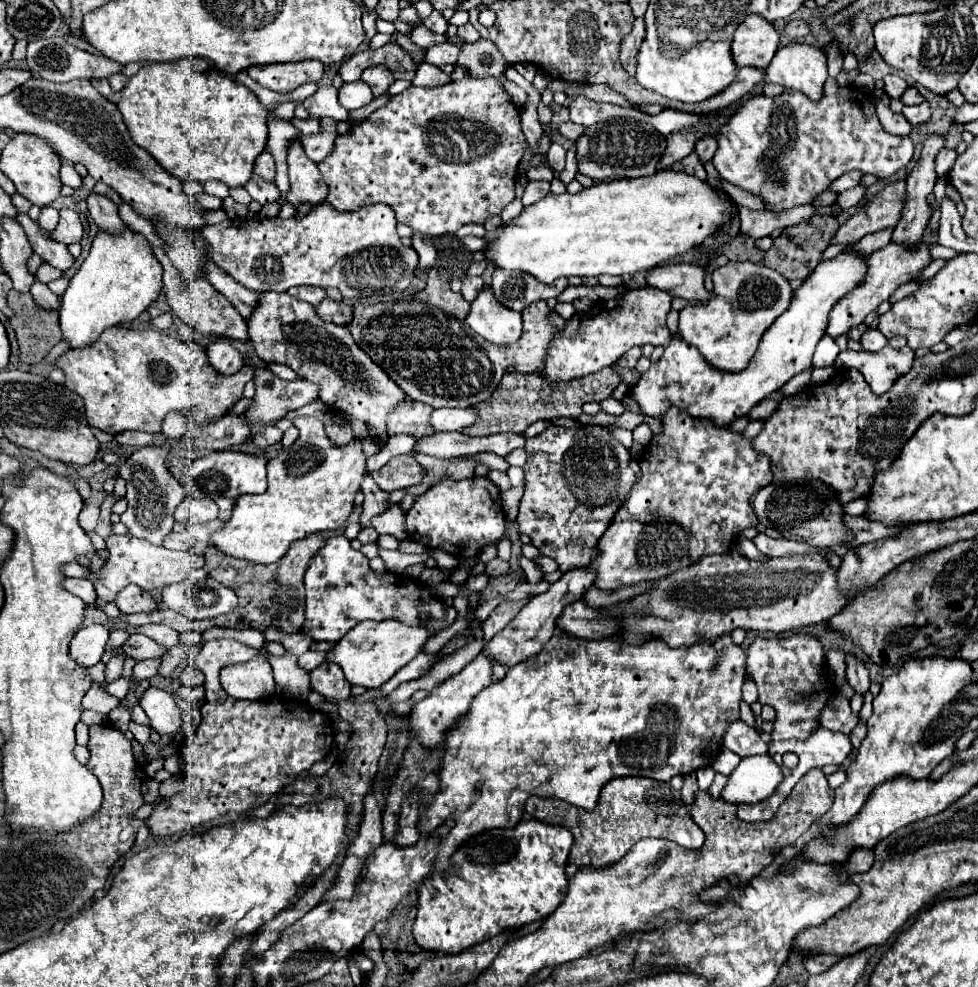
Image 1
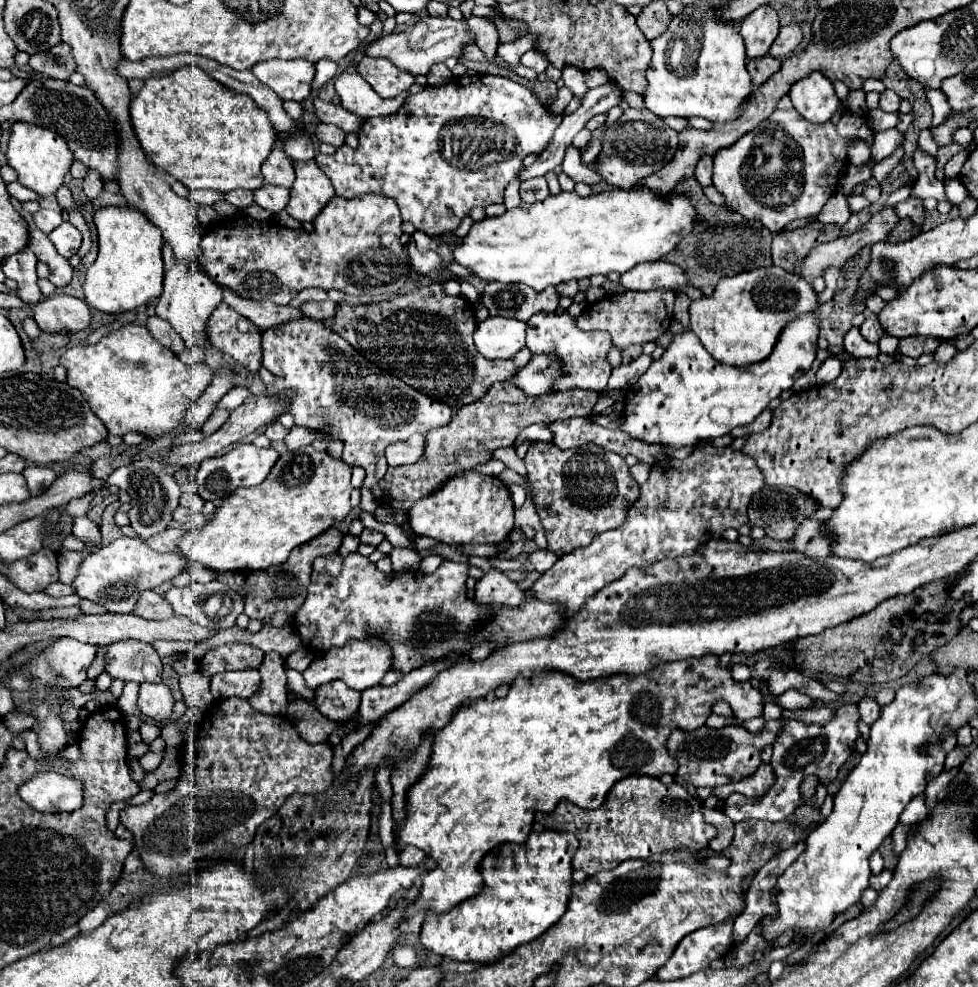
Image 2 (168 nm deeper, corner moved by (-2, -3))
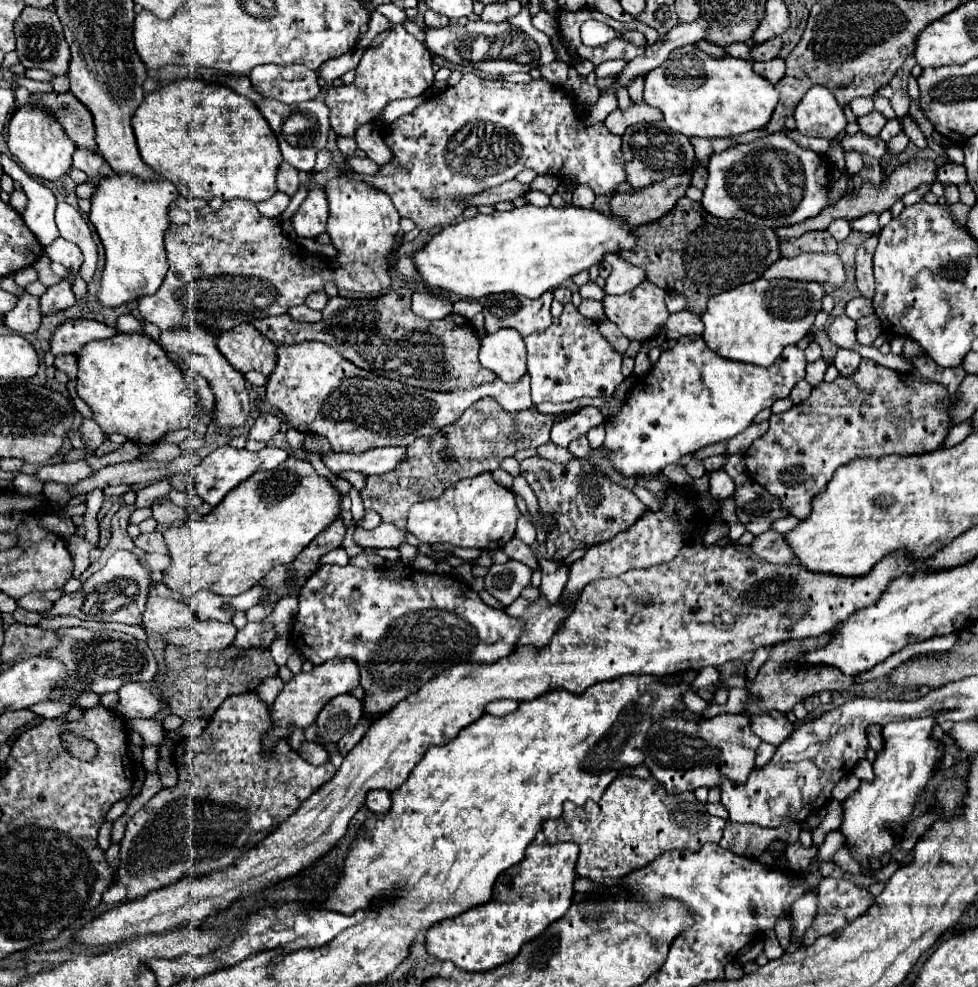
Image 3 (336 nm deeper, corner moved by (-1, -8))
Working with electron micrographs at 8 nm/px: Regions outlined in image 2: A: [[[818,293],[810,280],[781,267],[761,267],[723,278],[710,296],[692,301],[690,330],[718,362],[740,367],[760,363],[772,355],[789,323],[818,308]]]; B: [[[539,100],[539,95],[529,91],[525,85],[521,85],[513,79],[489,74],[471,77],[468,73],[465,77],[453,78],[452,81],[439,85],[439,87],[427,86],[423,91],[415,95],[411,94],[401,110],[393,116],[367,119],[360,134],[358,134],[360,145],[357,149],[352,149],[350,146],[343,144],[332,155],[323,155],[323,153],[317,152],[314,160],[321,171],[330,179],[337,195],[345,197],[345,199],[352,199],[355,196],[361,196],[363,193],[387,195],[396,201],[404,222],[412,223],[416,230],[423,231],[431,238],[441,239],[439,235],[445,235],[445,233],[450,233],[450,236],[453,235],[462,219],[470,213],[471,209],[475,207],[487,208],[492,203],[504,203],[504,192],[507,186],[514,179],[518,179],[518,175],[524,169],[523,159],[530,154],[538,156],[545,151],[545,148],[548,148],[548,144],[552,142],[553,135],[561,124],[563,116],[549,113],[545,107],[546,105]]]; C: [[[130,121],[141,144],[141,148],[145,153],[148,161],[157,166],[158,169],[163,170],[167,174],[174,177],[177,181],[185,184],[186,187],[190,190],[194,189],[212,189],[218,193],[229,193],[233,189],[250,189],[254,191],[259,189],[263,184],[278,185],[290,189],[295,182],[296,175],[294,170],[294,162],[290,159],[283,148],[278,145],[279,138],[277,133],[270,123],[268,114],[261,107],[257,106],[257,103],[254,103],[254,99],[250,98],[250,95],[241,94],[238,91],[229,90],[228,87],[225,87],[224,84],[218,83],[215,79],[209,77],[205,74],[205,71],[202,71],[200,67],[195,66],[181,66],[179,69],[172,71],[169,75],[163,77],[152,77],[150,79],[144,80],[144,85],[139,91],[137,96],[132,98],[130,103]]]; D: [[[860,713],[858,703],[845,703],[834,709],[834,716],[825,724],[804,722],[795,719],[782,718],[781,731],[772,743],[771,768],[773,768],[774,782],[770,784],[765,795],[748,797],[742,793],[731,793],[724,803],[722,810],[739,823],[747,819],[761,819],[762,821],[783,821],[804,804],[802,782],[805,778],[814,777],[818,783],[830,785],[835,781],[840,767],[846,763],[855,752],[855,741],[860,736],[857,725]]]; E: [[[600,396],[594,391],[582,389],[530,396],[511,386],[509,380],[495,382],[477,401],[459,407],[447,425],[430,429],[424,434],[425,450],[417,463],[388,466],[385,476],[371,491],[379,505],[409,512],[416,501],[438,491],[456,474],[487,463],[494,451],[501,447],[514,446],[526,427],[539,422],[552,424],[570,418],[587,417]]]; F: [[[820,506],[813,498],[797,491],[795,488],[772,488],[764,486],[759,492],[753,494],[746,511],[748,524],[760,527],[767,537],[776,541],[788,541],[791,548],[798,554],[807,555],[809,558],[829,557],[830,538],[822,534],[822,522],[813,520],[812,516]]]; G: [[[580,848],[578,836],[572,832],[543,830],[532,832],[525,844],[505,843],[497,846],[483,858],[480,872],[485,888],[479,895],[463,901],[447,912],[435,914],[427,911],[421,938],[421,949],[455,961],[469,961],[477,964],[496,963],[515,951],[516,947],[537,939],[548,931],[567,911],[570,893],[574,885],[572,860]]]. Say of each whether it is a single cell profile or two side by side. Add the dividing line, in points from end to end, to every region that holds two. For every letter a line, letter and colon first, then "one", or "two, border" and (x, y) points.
A: one
B: one
C: two, border (277, 144), (262, 163), (261, 174), (264, 183)
D: one
E: one
F: two, border (811, 518), (805, 518), (799, 522), (793, 529), (793, 534), (786, 540)
G: one

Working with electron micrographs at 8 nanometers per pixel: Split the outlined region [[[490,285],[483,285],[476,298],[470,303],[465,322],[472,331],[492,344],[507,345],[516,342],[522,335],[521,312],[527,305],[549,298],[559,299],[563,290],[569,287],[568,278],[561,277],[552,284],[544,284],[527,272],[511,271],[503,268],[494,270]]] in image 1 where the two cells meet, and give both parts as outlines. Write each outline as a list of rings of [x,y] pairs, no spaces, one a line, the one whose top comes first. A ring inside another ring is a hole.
[[[503,268],[494,270],[491,289],[495,298],[506,308],[522,312],[527,305],[549,298],[559,299],[563,290],[569,287],[568,278],[561,277],[552,284],[544,284],[527,272],[511,271]]]
[[[483,285],[471,301],[465,322],[472,331],[492,344],[512,344],[522,335],[521,313],[499,303],[491,285]]]

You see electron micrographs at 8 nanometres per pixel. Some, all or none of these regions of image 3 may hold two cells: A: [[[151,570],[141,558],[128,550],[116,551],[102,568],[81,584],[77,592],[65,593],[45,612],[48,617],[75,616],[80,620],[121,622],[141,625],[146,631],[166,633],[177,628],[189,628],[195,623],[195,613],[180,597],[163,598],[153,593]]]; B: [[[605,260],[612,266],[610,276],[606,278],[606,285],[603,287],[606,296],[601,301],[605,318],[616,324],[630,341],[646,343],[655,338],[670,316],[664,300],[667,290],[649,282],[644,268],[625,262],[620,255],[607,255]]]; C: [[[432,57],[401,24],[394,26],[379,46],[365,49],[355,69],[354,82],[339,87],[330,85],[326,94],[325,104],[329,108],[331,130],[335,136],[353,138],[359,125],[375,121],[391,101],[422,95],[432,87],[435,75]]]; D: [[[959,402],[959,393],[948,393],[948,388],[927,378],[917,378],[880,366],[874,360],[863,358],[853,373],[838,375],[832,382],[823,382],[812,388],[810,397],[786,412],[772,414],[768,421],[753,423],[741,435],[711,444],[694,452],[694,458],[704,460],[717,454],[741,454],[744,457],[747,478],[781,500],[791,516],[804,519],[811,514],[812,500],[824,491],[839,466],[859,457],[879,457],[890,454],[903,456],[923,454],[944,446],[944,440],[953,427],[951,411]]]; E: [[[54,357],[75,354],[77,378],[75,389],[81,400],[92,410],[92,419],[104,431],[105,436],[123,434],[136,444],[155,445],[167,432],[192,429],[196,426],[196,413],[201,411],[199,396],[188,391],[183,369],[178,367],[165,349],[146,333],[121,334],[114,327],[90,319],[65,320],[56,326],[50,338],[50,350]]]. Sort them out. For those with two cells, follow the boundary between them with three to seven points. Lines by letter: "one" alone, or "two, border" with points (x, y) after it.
A: two, border (151, 591), (144, 604), (141, 624)
B: two, border (646, 279), (629, 291), (617, 295), (606, 295)
C: one
D: two, border (768, 421), (767, 430), (747, 448), (743, 455)
E: two, border (116, 333), (103, 339), (89, 341), (76, 354)

